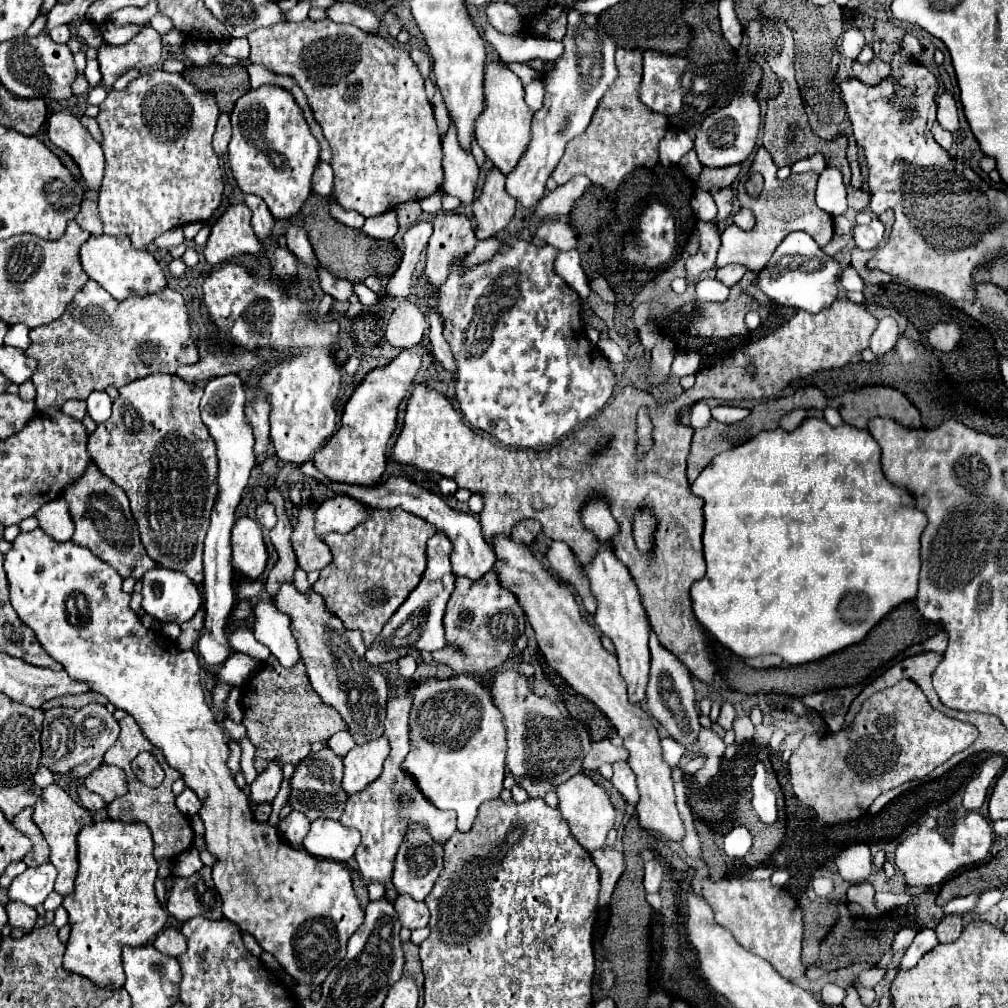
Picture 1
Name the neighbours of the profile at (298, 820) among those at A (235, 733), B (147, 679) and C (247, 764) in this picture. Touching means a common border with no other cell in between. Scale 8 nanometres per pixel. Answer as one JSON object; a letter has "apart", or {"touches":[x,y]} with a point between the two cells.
{"A":"apart","B":{"touches":[286,841]},"C":"apart"}

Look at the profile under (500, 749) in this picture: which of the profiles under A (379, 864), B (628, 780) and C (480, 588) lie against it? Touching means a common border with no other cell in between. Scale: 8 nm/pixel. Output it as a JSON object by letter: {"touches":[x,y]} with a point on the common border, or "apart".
{"A":{"touches":[413,777]},"B":"apart","C":{"touches":[465,674]}}

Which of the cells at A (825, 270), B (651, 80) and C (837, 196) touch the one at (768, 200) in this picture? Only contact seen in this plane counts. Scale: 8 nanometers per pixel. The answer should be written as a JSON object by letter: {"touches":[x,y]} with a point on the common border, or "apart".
{"A":{"touches":[785,237]},"B":"apart","C":{"touches":[815,200]}}

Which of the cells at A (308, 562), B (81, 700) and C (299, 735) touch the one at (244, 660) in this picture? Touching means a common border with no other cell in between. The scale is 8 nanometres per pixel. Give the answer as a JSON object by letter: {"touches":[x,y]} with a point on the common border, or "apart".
{"A":"apart","B":"apart","C":{"touches":[252,675]}}

